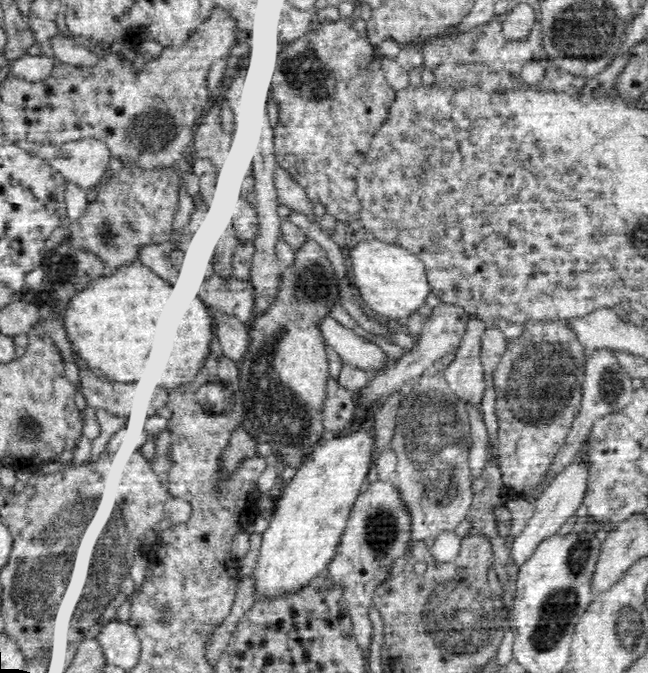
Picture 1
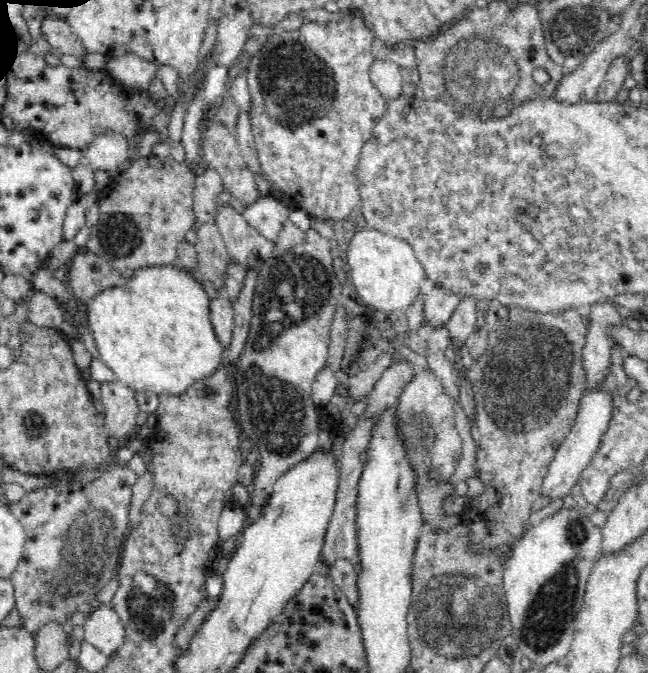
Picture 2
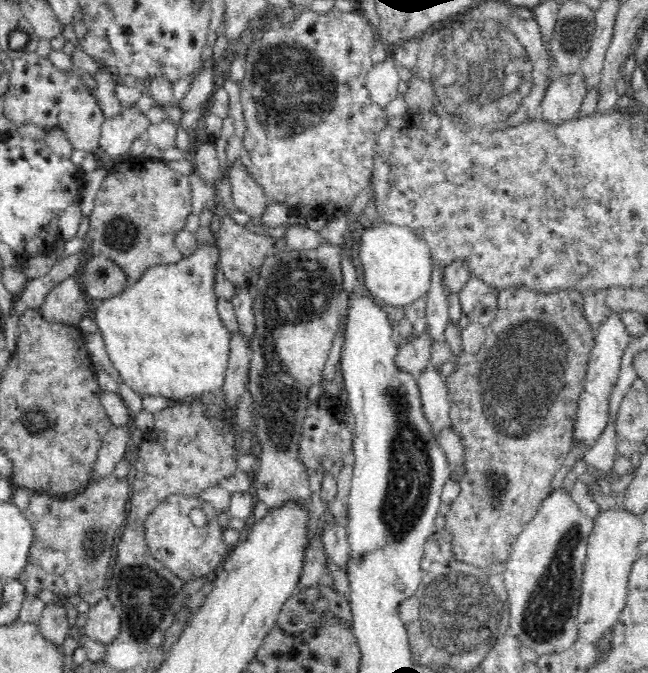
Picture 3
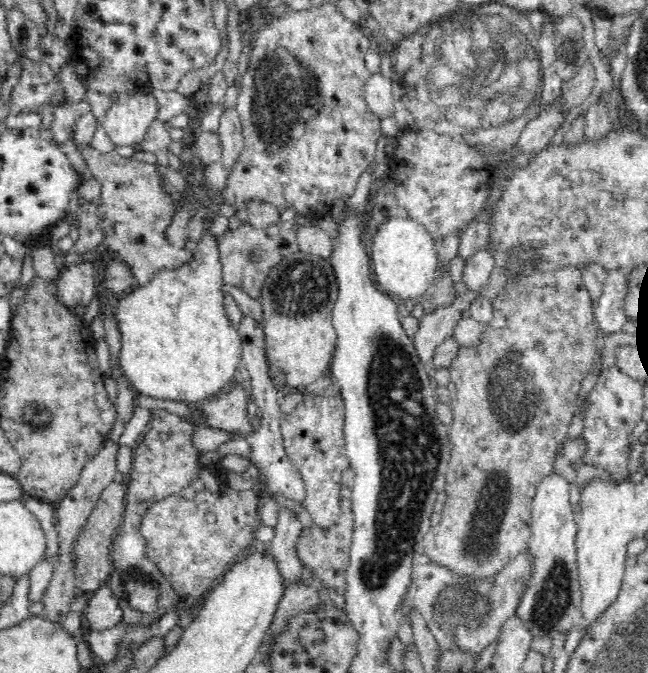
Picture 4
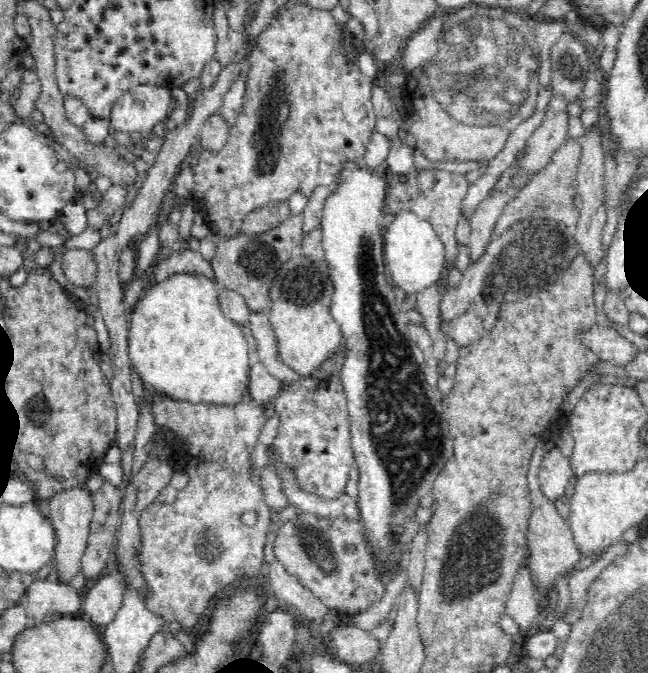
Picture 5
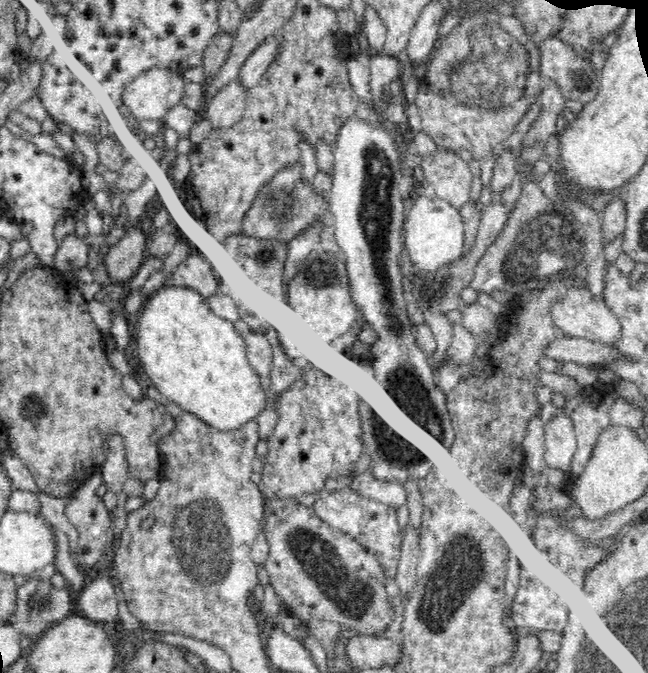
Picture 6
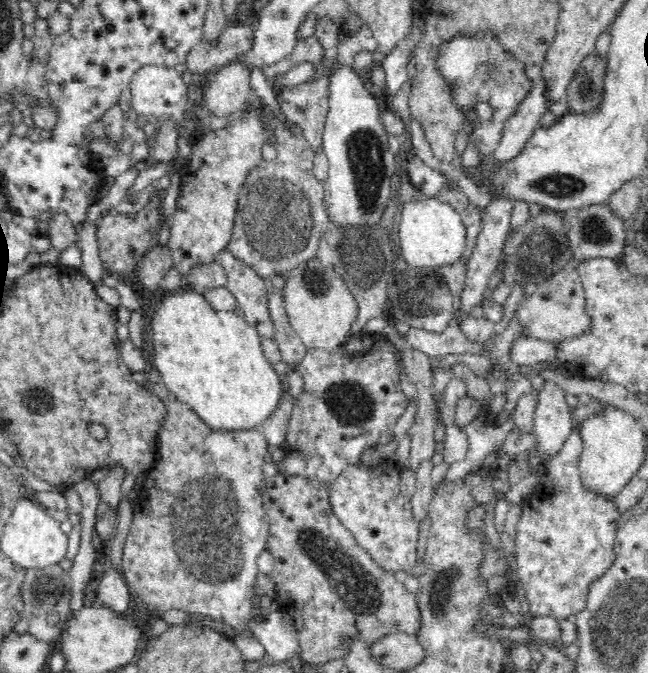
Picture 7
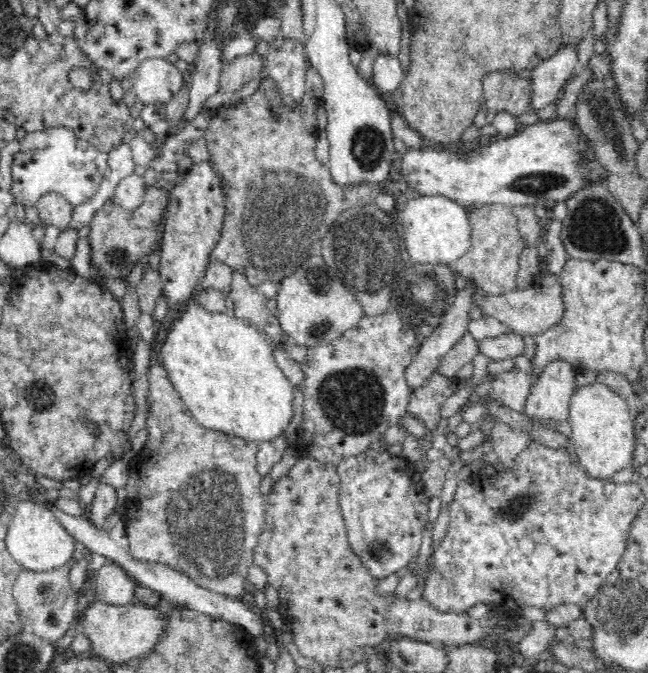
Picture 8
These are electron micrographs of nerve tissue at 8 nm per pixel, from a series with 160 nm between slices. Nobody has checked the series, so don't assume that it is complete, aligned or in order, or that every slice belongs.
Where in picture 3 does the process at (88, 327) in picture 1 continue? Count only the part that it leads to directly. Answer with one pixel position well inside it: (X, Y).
(164, 335)

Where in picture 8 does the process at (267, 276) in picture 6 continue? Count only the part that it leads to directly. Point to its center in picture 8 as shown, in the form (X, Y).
(250, 304)

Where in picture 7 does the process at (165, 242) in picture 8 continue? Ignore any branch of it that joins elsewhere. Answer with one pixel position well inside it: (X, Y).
(201, 226)

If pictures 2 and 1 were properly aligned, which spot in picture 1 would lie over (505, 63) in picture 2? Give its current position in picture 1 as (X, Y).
(515, 66)

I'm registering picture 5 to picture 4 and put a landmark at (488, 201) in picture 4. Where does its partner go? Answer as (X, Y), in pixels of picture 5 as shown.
(488, 201)

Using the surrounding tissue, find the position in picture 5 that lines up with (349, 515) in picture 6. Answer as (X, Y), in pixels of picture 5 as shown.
(355, 510)

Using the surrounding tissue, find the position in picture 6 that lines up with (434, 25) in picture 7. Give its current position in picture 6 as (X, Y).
(439, 21)

